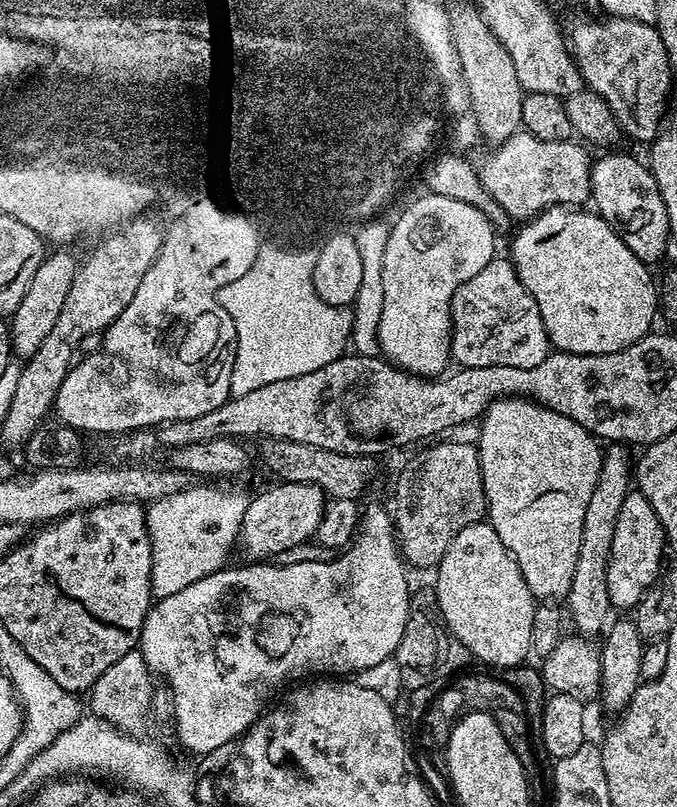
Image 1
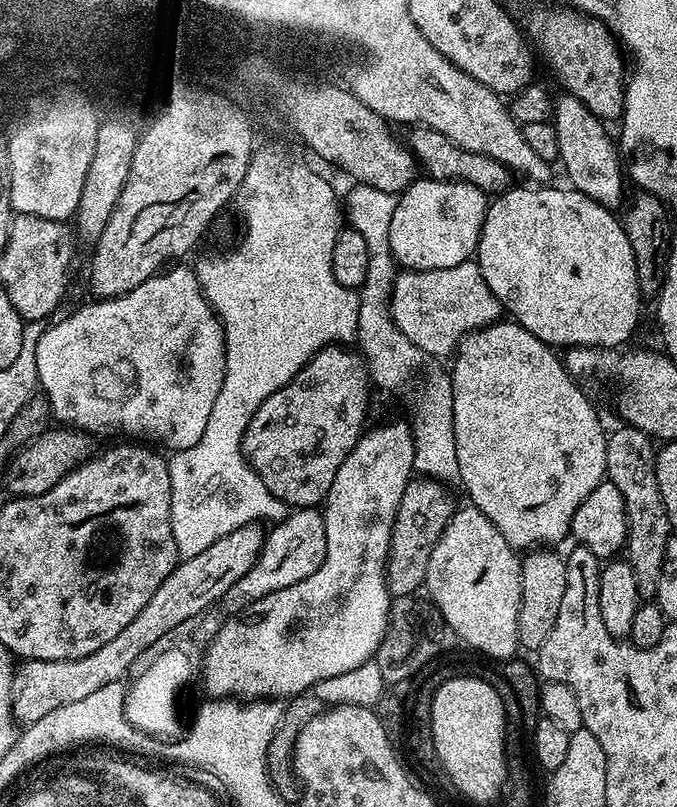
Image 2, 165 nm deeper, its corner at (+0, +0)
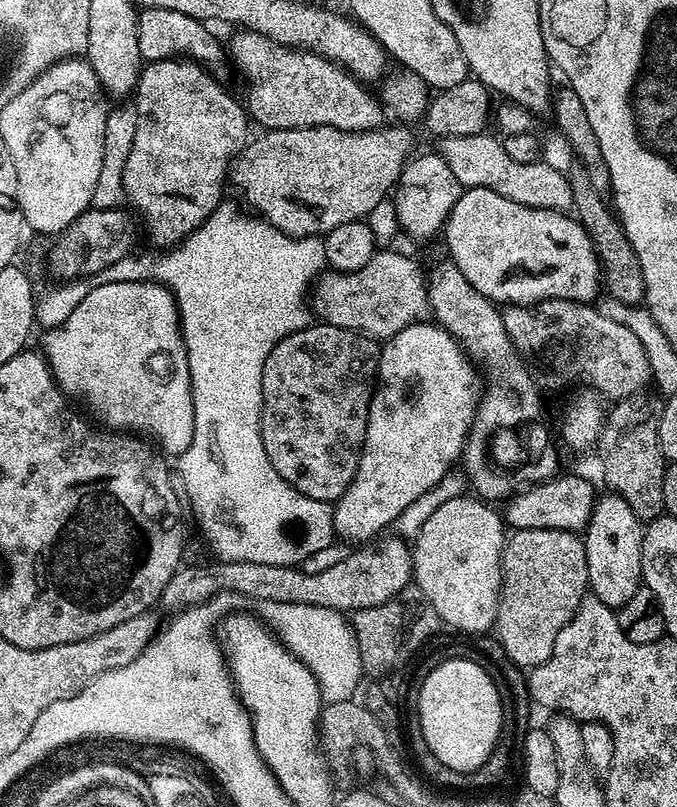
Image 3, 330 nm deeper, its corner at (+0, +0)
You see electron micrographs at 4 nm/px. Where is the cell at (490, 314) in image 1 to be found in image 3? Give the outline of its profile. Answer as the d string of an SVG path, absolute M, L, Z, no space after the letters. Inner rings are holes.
M378 250L357 272L325 271L314 285L314 312L322 318L323 323L333 324L339 328L349 328L355 332L363 332L377 342L388 340L398 330L406 330L406 326L427 321L430 316L428 307L428 290L426 287L425 269L420 269L408 256L392 250Z

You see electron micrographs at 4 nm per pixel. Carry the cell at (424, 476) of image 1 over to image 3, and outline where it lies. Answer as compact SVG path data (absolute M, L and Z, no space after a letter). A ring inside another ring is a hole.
M395 534L388 535L357 547L360 549L349 556L341 555L340 560L330 566L330 570L320 570L318 574L305 572L300 566L233 560L211 562L205 568L181 566L170 578L170 582L166 582L159 603L168 608L176 608L172 610L180 610L185 606L211 601L215 592L237 592L252 600L268 600L269 605L313 604L335 608L337 612L345 614L351 614L357 608L382 606L382 602L390 602L390 598L409 587L414 580L409 541Z

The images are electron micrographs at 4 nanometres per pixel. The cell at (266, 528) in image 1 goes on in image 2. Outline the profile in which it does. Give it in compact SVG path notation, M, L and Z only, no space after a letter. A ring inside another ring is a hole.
M259 523L247 524L218 538L218 542L214 542L214 546L206 546L202 554L189 560L180 560L166 582L162 582L162 586L154 590L154 598L150 598L150 602L142 606L138 618L134 618L134 622L130 622L130 626L126 626L126 630L122 630L122 634L118 634L114 642L106 642L102 650L94 650L94 654L86 654L86 658L62 662L23 661L15 669L12 682L12 711L15 719L24 726L33 724L38 722L38 718L46 718L50 710L58 710L58 706L78 702L81 698L94 694L94 690L110 686L110 682L123 681L124 675L129 675L134 658L138 658L142 650L171 637L179 624L194 619L211 604L219 605L230 586L234 586L238 578L243 578L249 572L264 545L266 532L260 528L263 527Z

